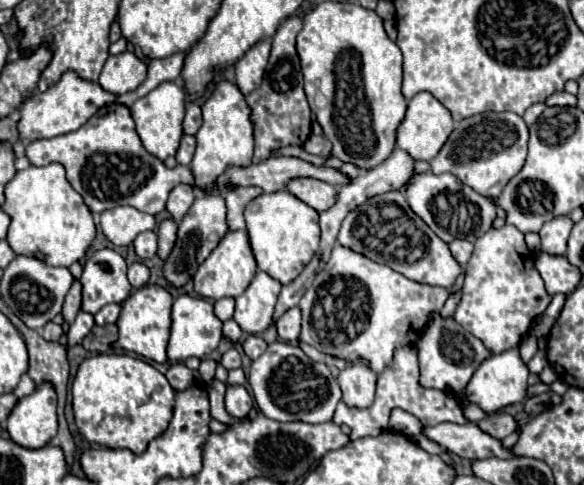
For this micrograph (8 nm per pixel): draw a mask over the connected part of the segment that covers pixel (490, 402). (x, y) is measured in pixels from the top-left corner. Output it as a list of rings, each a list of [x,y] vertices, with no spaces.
[[[518,348],[506,350],[502,354],[492,354],[490,358],[486,358],[478,370],[474,372],[472,380],[466,386],[466,394],[470,402],[476,402],[482,410],[486,412],[496,412],[504,406],[516,404],[520,400],[526,398],[526,388],[528,388],[528,368],[522,362]]]

